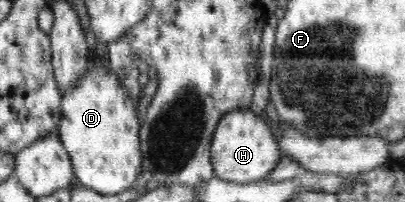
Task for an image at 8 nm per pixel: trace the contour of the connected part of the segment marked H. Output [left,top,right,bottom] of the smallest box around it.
[211,110,283,184]

